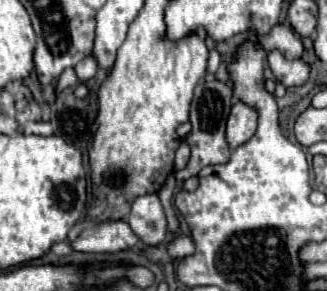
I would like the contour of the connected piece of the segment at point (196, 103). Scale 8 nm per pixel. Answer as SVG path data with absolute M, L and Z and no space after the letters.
M202 80L194 90L194 100L190 108L190 124L192 130L184 136L184 142L190 146L190 162L180 172L174 172L176 180L188 180L190 176L196 176L202 168L214 166L214 164L226 164L230 160L230 146L224 138L226 130L226 118L232 108L232 88L220 80Z

